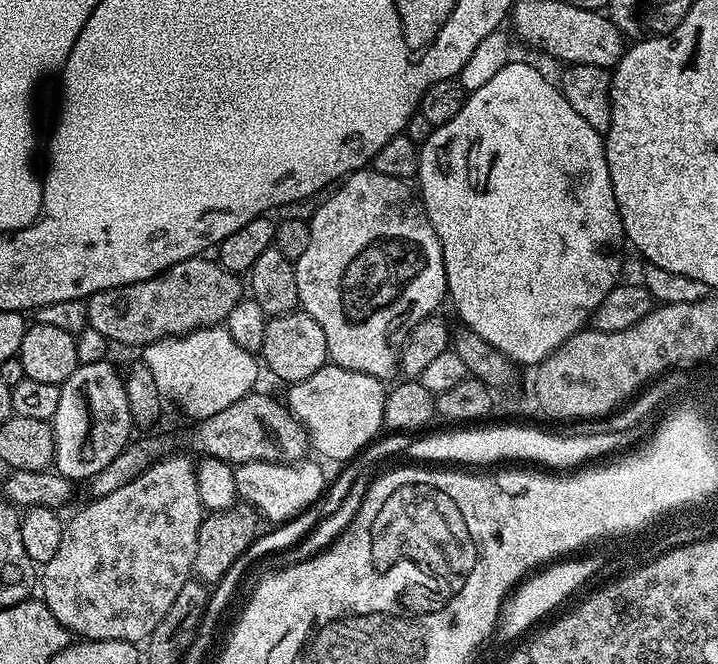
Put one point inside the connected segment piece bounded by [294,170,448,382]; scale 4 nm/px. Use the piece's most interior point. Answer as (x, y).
(368, 205)

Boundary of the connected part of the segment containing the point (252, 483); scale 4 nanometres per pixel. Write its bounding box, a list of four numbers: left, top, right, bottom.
[234,459,328,524]

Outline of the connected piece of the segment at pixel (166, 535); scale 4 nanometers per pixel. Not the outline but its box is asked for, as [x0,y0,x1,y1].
[42,455,206,642]

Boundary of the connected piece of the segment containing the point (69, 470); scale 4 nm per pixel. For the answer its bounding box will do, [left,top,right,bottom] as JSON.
[50,362,134,482]

